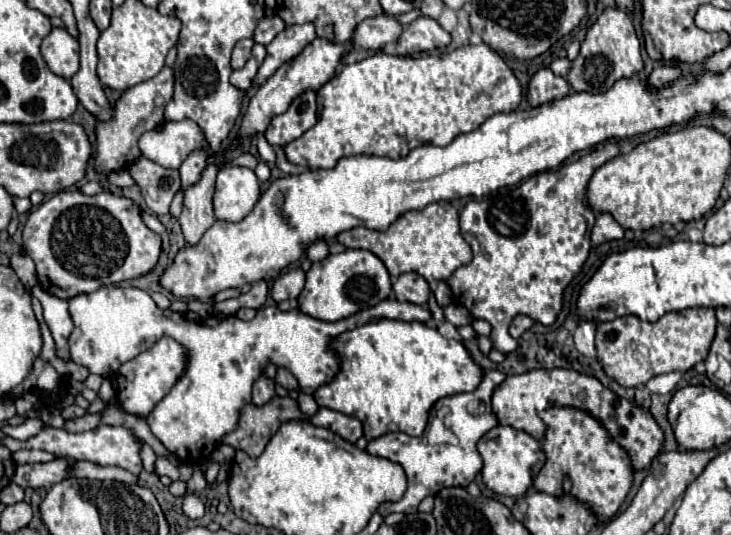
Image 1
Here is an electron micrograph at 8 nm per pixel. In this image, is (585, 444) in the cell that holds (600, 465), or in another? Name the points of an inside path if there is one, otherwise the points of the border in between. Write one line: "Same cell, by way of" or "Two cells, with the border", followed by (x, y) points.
Same cell, by way of (594, 451)

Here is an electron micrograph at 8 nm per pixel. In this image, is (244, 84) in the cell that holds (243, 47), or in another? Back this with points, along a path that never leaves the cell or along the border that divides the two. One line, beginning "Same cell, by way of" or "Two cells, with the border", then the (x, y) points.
Two cells, with the border (234, 70), (240, 70), (241, 68), (245, 67), (245, 64), (247, 64), (249, 58), (252, 56), (254, 45), (257, 44)

